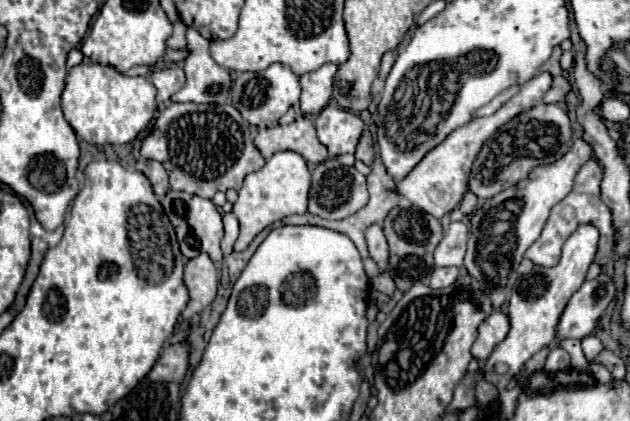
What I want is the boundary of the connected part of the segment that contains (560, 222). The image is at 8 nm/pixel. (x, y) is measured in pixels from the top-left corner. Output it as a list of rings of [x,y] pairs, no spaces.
[[[590,158],[578,172],[578,182],[574,186],[574,190],[560,202],[552,208],[550,212],[550,218],[546,220],[544,228],[542,228],[542,234],[540,238],[528,248],[526,256],[538,264],[538,266],[556,266],[558,260],[560,260],[560,248],[562,244],[566,242],[566,238],[576,230],[576,226],[580,222],[590,222],[594,224],[598,230],[600,230],[600,240],[598,242],[598,252],[594,262],[604,266],[606,262],[610,262],[614,258],[614,228],[612,228],[612,214],[610,214],[610,208],[602,202],[600,198],[600,182],[602,182],[602,166],[598,164],[598,160]]]

